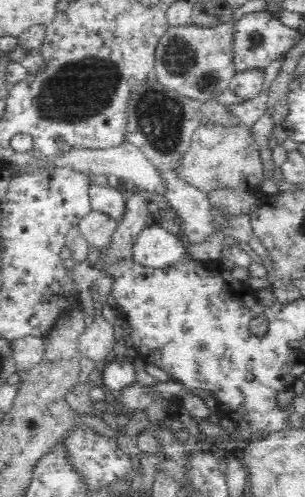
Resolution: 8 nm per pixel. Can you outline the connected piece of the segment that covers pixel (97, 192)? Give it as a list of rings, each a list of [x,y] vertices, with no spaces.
[[[112,182],[102,186],[93,184],[90,186],[89,194],[93,209],[115,219],[117,224],[123,220],[126,204],[122,188],[117,183]]]

